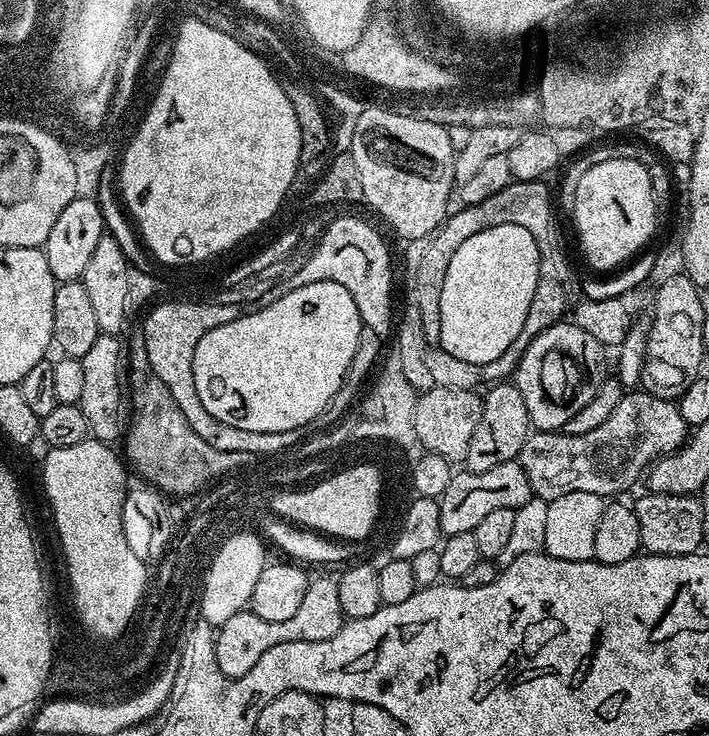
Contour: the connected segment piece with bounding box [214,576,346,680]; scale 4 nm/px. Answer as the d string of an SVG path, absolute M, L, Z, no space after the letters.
M320 576L309 579L306 598L302 598L302 606L291 618L283 622L266 622L266 618L258 618L250 610L234 614L234 618L226 618L226 622L215 629L216 661L218 670L232 680L242 678L242 674L250 674L258 658L266 654L273 646L282 642L326 642L326 638L334 638L338 630L346 622L342 601L338 598L338 586L333 577Z

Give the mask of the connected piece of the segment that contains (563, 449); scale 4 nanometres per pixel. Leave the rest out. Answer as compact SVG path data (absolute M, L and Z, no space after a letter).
M628 390L621 395L618 406L614 406L610 418L602 422L587 434L570 434L563 430L555 432L533 431L522 446L518 457L526 478L530 478L533 497L546 501L562 498L562 494L598 494L612 498L615 492L624 492L636 484L636 479L643 477L649 467L662 456L677 452L690 435L690 426L680 416L679 407L673 401L663 400L643 390Z

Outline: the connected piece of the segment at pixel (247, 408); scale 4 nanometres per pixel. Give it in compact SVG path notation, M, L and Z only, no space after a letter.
M310 282L298 290L290 290L277 295L276 300L267 304L265 308L256 312L247 313L244 316L234 318L234 322L226 322L222 326L214 326L202 338L198 338L198 346L194 346L194 390L198 390L198 398L202 398L202 406L210 410L218 422L226 422L226 426L238 426L238 430L250 430L251 432L285 432L294 430L304 424L311 423L322 410L332 403L334 394L345 383L345 376L354 352L358 347L359 332L361 330L358 306L354 306L354 298L338 282Z

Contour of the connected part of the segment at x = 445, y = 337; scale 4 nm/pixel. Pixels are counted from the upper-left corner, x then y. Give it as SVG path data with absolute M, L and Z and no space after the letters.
M494 226L462 242L450 260L442 285L439 347L464 366L466 364L486 366L502 354L506 354L506 348L510 346L510 342L514 342L514 338L517 338L526 320L527 311L530 309L530 298L534 298L538 270L538 243L534 242L533 235L525 227Z

